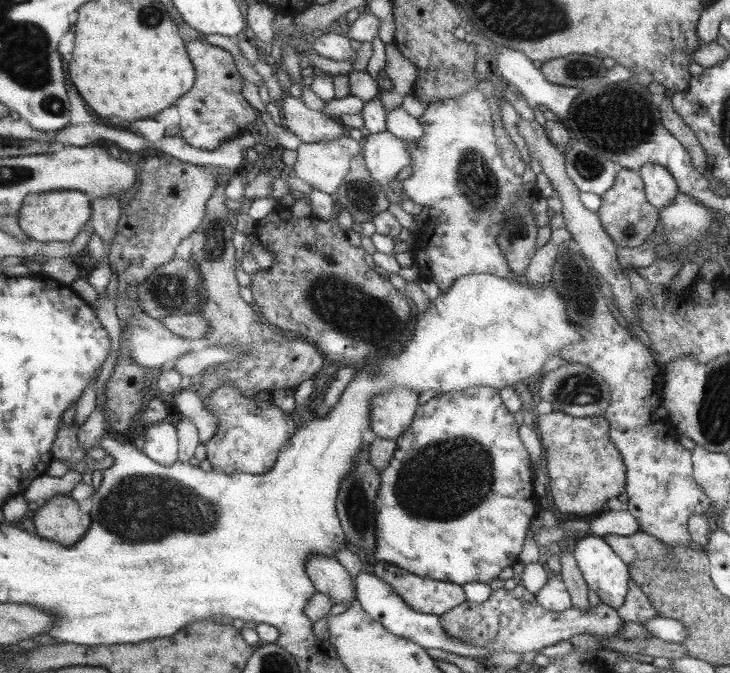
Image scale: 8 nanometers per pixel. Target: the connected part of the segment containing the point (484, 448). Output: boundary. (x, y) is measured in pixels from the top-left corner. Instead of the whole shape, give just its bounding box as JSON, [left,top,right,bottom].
[374,386,537,585]

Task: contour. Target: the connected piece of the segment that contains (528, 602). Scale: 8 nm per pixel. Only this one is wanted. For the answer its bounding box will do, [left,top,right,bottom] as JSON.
[438,586,624,654]

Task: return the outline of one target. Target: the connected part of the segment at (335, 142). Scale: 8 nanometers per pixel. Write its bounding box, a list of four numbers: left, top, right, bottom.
[292,134,361,196]

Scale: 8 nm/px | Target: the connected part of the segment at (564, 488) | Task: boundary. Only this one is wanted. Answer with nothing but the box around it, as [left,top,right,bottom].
[536,411,626,514]

